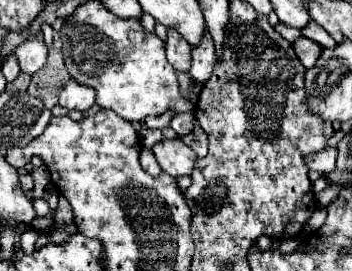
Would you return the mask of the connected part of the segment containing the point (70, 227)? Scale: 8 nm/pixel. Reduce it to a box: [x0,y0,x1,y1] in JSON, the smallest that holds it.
[49,197,77,243]

